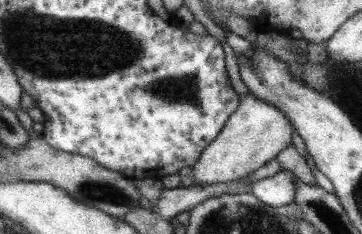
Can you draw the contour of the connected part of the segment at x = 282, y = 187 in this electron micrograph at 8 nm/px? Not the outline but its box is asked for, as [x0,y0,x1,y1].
[250,170,296,207]

